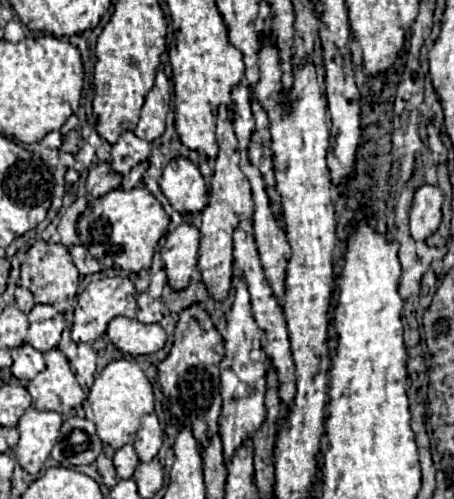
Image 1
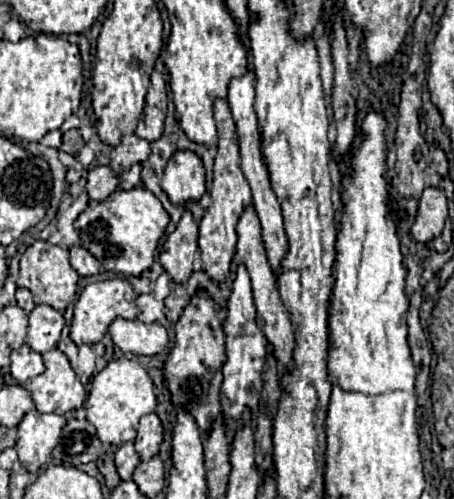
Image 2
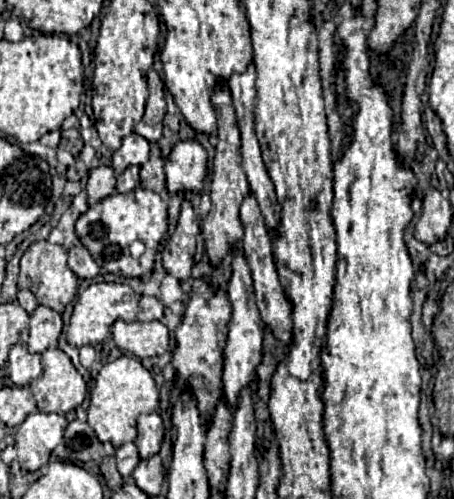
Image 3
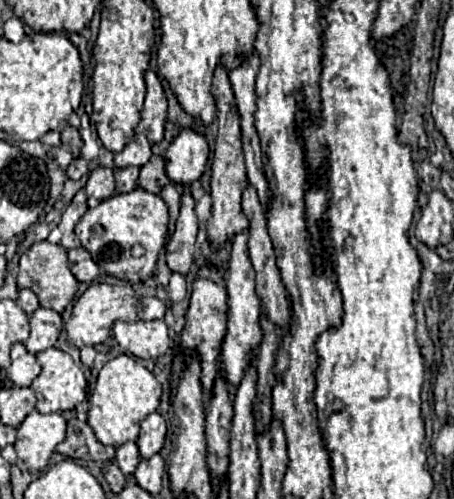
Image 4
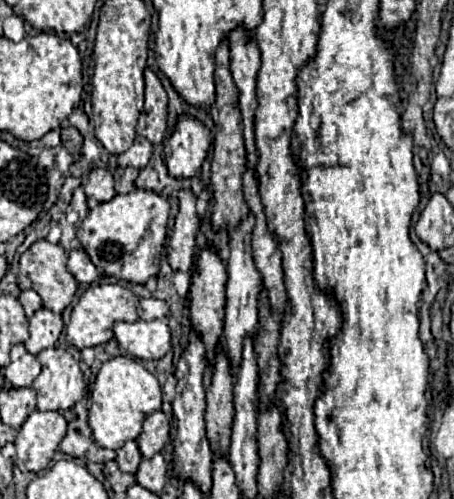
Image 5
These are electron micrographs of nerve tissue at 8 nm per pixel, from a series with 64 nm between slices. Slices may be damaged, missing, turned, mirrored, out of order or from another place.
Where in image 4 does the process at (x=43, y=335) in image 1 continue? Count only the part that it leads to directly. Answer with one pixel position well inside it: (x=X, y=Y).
(x=45, y=324)

